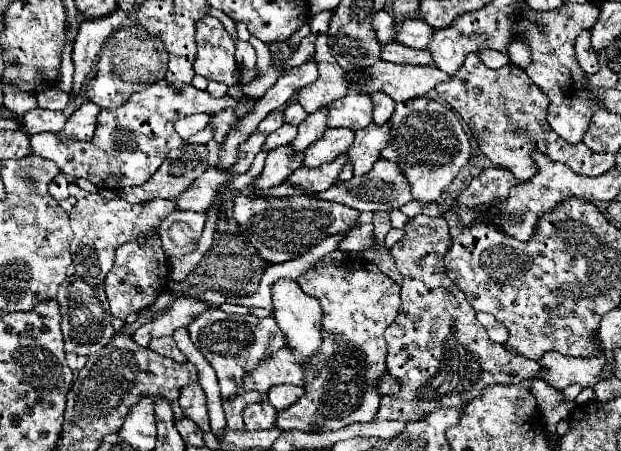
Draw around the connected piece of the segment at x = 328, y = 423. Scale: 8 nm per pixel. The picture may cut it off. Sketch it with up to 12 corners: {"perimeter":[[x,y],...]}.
{"perimeter":[[364,259],[316,263],[324,343],[280,429],[372,421],[400,285]]}

